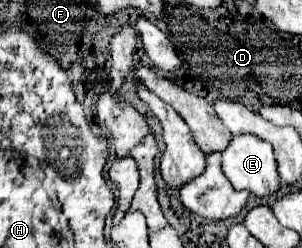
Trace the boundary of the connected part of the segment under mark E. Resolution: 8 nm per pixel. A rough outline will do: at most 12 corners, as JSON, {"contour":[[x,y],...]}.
{"contour":[[253,134],[233,136],[223,172],[235,190],[259,198],[281,178],[273,148]]}

